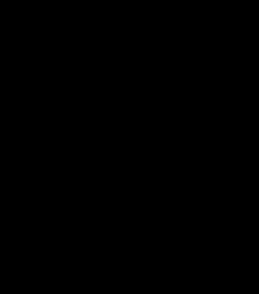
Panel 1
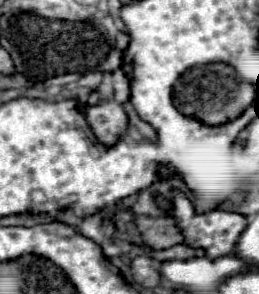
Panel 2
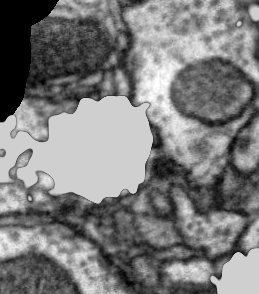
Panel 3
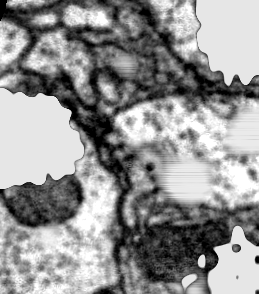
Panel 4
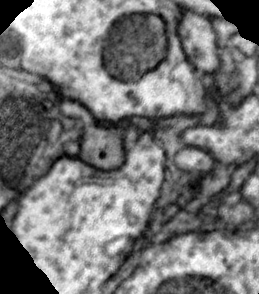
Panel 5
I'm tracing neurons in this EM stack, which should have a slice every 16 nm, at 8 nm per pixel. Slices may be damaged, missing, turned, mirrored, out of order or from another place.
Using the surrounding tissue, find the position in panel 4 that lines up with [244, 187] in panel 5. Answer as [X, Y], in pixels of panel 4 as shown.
[104, 29]

